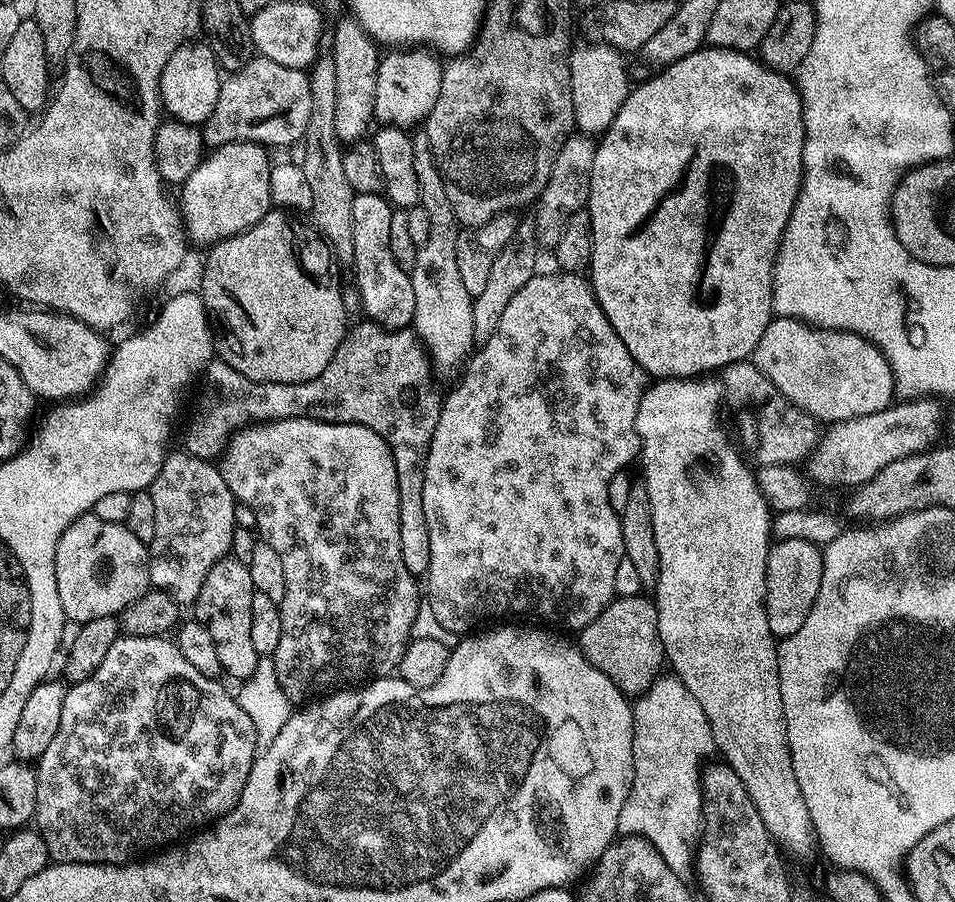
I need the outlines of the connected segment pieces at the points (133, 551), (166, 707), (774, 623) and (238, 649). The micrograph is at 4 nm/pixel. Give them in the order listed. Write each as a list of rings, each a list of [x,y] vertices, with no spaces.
[[[94,515],[79,516],[72,525],[58,538],[56,551],[56,581],[58,582],[58,598],[62,602],[62,610],[73,625],[79,626],[94,618],[116,616],[123,613],[130,602],[142,598],[149,591],[148,550],[146,545],[134,534],[130,534],[127,524],[102,522],[102,518]]]
[[[122,634],[110,646],[106,658],[90,678],[72,684],[68,688],[66,698],[62,702],[62,722],[58,722],[58,734],[46,746],[46,754],[42,754],[35,765],[38,778],[38,802],[36,803],[35,827],[46,842],[49,857],[57,864],[127,864],[135,861],[147,848],[160,850],[165,846],[177,843],[179,836],[187,837],[205,826],[211,826],[221,820],[238,802],[242,794],[242,786],[246,786],[246,778],[250,778],[252,763],[256,761],[258,749],[254,722],[240,708],[240,701],[220,685],[219,679],[211,680],[206,674],[198,674],[186,658],[182,658],[182,650],[171,639],[164,636],[130,636]]]
[[[790,538],[777,539],[769,547],[768,561],[766,562],[766,610],[772,635],[783,638],[794,634],[794,630],[802,627],[806,622],[806,614],[814,606],[818,598],[818,590],[822,586],[822,570],[824,569],[824,553],[817,545]]]
[[[229,554],[214,562],[206,582],[202,582],[202,590],[198,590],[194,605],[195,620],[210,630],[210,638],[214,638],[214,646],[218,646],[218,662],[223,675],[233,676],[236,682],[252,677],[256,663],[261,658],[254,650],[254,641],[250,638],[250,606],[254,606],[256,592],[248,566]]]

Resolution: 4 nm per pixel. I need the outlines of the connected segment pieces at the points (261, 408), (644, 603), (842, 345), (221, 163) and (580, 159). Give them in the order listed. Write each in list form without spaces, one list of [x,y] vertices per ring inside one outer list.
[[[362,192],[354,198],[354,250],[350,267],[356,271],[354,284],[359,288],[364,303],[363,315],[369,316],[373,321],[361,319],[356,322],[361,324],[353,323],[344,333],[334,358],[330,358],[330,366],[326,366],[326,370],[322,370],[318,378],[310,378],[310,382],[254,382],[238,374],[238,370],[230,367],[225,360],[213,358],[202,373],[204,385],[200,388],[200,397],[196,400],[192,421],[184,432],[182,448],[192,456],[212,462],[228,451],[228,444],[234,434],[248,428],[253,422],[266,424],[271,420],[289,420],[295,416],[325,420],[331,424],[359,424],[374,430],[374,434],[382,434],[394,454],[394,466],[398,470],[402,562],[406,562],[406,570],[410,570],[413,576],[424,578],[427,577],[430,566],[430,530],[426,530],[426,510],[422,510],[424,458],[432,441],[434,426],[438,426],[442,392],[436,389],[436,380],[432,377],[434,364],[427,348],[409,327],[414,318],[414,286],[410,273],[402,270],[402,266],[394,262],[394,254],[390,254],[390,218],[393,211],[393,205],[389,204],[380,192]]]
[[[647,595],[621,596],[612,599],[590,622],[590,626],[581,628],[578,633],[580,653],[587,658],[610,682],[614,682],[620,691],[635,698],[645,692],[661,675],[665,667],[664,647],[658,630],[658,610],[655,599]]]
[[[776,316],[766,326],[766,334],[758,338],[758,346],[752,351],[750,359],[791,404],[806,410],[817,422],[862,418],[878,410],[886,410],[897,395],[896,380],[892,377],[888,359],[880,353],[877,344],[856,332],[817,328],[802,320],[791,320],[789,316]]]
[[[245,140],[224,144],[209,151],[198,170],[186,178],[179,189],[178,207],[184,217],[187,235],[195,243],[197,240],[203,246],[211,246],[217,240],[245,232],[270,211],[273,207],[270,176],[274,160],[268,157],[268,152],[265,145]]]
[[[573,134],[562,146],[562,150],[558,150],[558,158],[554,158],[550,178],[534,204],[536,242],[541,249],[555,249],[558,238],[562,238],[562,230],[566,230],[566,222],[570,222],[575,212],[585,211],[590,194],[590,170],[594,170],[596,145],[597,141],[591,135]]]

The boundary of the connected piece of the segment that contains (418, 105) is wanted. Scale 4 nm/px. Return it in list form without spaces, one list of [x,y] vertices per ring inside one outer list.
[[[404,46],[399,50],[388,50],[381,55],[378,66],[378,82],[374,86],[374,116],[386,126],[411,129],[411,124],[427,121],[434,102],[438,102],[438,90],[442,90],[444,64],[435,51],[424,46]]]

